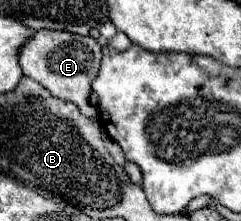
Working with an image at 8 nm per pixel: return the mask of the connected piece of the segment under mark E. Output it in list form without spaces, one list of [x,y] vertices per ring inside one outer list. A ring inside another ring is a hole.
[[[36,30],[32,38],[18,52],[18,62],[24,76],[48,88],[56,98],[76,102],[76,106],[90,120],[98,118],[98,112],[94,106],[90,106],[88,98],[92,92],[90,84],[92,80],[96,80],[100,70],[100,60],[102,60],[102,50],[94,38],[70,34],[70,32],[56,32],[56,30]]]

